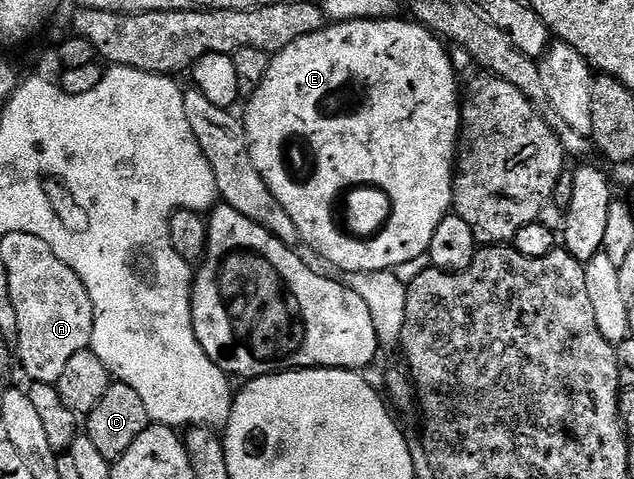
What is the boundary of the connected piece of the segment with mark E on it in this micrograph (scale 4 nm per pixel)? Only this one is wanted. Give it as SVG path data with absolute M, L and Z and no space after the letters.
M396 16L393 18L382 18L381 20L337 22L324 25L322 30L313 32L313 36L301 36L301 40L289 44L289 48L285 48L281 53L272 57L269 64L269 72L265 72L265 80L261 84L261 88L257 88L257 92L253 92L253 96L246 99L245 106L247 106L247 111L241 114L241 121L247 133L249 156L253 156L253 168L257 168L257 172L261 172L261 180L265 180L269 192L273 192L273 196L277 196L277 204L281 204L281 208L285 208L285 212L289 212L289 217L293 219L293 224L297 224L297 232L300 239L304 243L311 245L325 260L329 260L330 263L335 264L338 268L343 268L345 272L377 273L379 271L394 271L396 266L405 264L405 260L413 260L417 256L426 254L429 244L433 240L433 232L437 232L437 224L441 224L441 220L449 213L453 206L453 167L459 145L461 86L455 83L455 66L451 63L450 56L447 55L446 48L448 49L448 47L436 35L432 34L427 27L419 25L414 20L402 22L401 19L402 17Z

